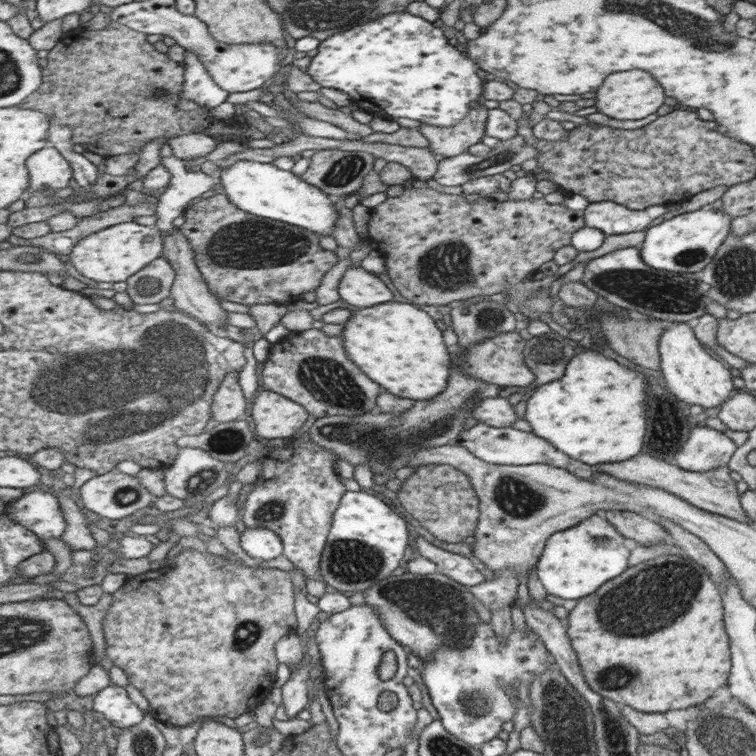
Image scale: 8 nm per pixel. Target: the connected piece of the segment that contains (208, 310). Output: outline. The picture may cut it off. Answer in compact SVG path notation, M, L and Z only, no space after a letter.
M171 228L171 232L167 236L163 236L163 244L166 250L162 257L170 263L174 270L174 280L168 298L173 300L173 305L178 311L196 319L202 326L211 327L215 330L223 329L226 326L224 319L228 312L225 312L216 297L208 292L206 283L202 280L194 264L194 256L190 251L187 240L185 240L185 236L181 234L178 228Z

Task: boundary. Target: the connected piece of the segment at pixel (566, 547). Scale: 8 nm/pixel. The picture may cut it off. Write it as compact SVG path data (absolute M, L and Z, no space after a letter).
M593 514L589 518L579 521L578 524L547 538L546 546L538 558L536 574L547 594L563 598L563 600L567 600L567 598L578 600L589 597L589 594L593 594L601 584L605 584L607 580L611 580L617 574L627 570L627 562L631 562L631 546L627 546L627 538L619 534L611 522Z

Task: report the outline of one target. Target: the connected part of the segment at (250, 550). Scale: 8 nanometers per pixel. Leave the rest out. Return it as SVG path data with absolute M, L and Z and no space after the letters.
M245 528L239 536L241 550L251 558L271 560L282 554L280 539L265 528Z

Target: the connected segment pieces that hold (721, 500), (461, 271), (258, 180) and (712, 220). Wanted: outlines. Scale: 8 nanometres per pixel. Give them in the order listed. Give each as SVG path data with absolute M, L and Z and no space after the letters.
M649 454L635 455L619 462L607 462L596 465L596 471L613 476L615 480L623 480L629 484L639 484L641 486L653 486L659 490L665 490L669 494L677 496L691 503L691 506L701 510L710 511L711 514L723 515L737 522L747 523L747 514L743 512L740 496L735 488L735 481L729 478L727 465L721 465L708 471L691 472L681 470L674 464L651 458Z
M416 184L411 188L404 188L403 193L397 197L387 197L381 204L371 209L369 220L367 222L367 236L374 250L385 260L385 280L389 285L393 285L399 294L413 305L449 305L453 300L471 299L477 296L489 296L501 293L506 289L507 284L516 284L525 279L525 276L533 270L551 260L551 256L563 246L567 246L570 238L579 229L586 226L585 215L581 210L570 210L562 203L549 204L542 199L529 197L525 200L506 199L502 202L494 201L491 198L481 198L477 201L469 201L463 195L441 194L435 192L431 187L417 187Z
M239 160L229 168L217 170L216 177L219 178L218 184L223 187L226 197L239 207L239 210L247 210L249 214L261 218L299 226L319 237L331 235L337 220L332 197L290 171L281 170L272 163Z
M710 206L702 207L691 212L685 212L673 216L667 220L660 220L651 224L643 234L644 240L638 245L640 260L649 268L655 270L664 270L666 272L678 273L693 273L698 275L714 257L718 251L718 247L726 240L727 233L731 228L731 216L723 214L719 209L713 210Z

